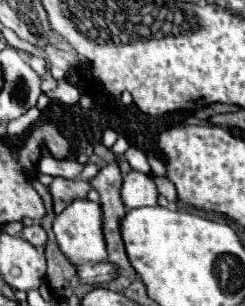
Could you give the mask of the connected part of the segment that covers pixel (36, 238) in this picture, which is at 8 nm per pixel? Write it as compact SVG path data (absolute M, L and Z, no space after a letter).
M31 225L31 227L23 227L23 231L19 233L25 241L29 241L33 247L45 247L47 243L47 233L43 231L41 225Z

